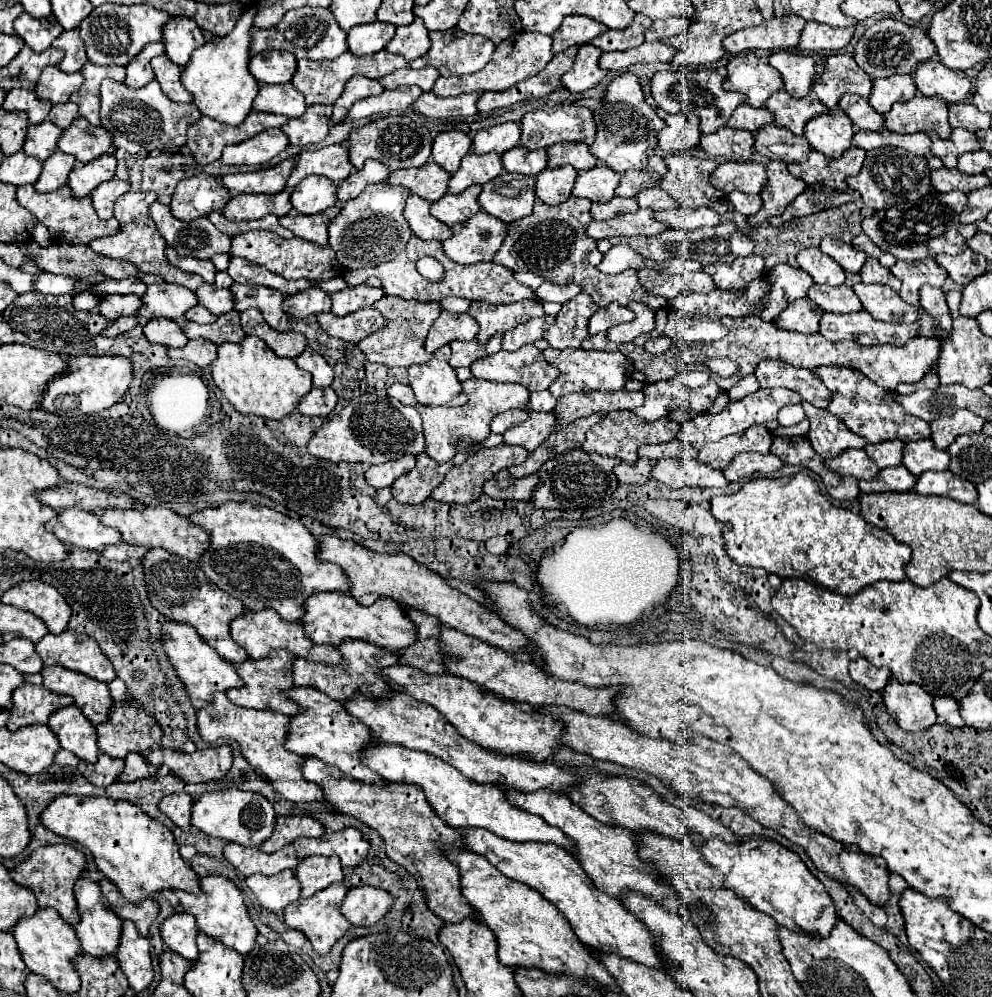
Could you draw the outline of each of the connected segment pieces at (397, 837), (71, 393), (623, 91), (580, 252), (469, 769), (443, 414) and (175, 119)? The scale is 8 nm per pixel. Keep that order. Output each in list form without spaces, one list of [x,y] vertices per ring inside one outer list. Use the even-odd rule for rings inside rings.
[[[315,757],[303,759],[303,777],[307,781],[323,785],[323,793],[327,793],[327,803],[335,811],[363,821],[381,835],[387,857],[403,865],[417,879],[417,885],[425,895],[427,907],[435,915],[451,923],[459,923],[473,915],[471,905],[459,891],[459,869],[439,853],[441,845],[463,847],[461,835],[455,833],[455,829],[451,829],[445,821],[441,821],[433,813],[419,787],[405,783],[389,783],[389,781],[385,785],[371,785],[365,781],[349,779],[339,769],[329,767]]]
[[[71,357],[69,369],[63,377],[55,377],[51,385],[47,385],[47,393],[43,395],[41,409],[57,413],[61,417],[77,417],[77,415],[93,415],[111,405],[115,405],[133,379],[133,365],[127,357]]]
[[[625,71],[609,83],[601,105],[593,111],[593,119],[597,125],[597,135],[589,151],[599,161],[615,169],[617,173],[647,167],[647,153],[657,147],[657,133],[659,129],[663,129],[663,119],[655,113],[653,107],[645,103],[643,89],[633,73]]]
[[[569,197],[565,203],[555,207],[537,201],[533,213],[509,225],[507,237],[501,249],[495,253],[493,261],[499,265],[509,267],[511,271],[531,271],[541,275],[545,281],[555,285],[579,285],[583,293],[591,295],[591,299],[599,307],[607,307],[609,303],[617,301],[621,305],[629,305],[631,301],[639,301],[651,309],[661,309],[667,305],[667,299],[647,293],[637,283],[637,271],[627,269],[623,275],[605,275],[599,273],[597,265],[603,255],[597,249],[597,241],[587,237],[587,225],[593,221],[591,217],[591,201]]]
[[[391,689],[385,697],[367,697],[365,693],[363,697],[355,697],[355,701],[343,701],[343,705],[353,717],[363,721],[377,739],[435,755],[459,769],[475,783],[499,783],[507,789],[519,791],[537,791],[543,787],[565,791],[571,783],[575,783],[575,775],[559,769],[553,761],[539,765],[535,761],[527,761],[527,757],[503,757],[501,753],[491,753],[489,749],[477,747],[473,741],[463,739],[457,729],[443,717],[443,713],[427,703],[409,697],[407,693],[399,693],[395,689]]]
[[[471,377],[467,381],[461,381],[461,385],[463,385],[463,391],[467,393],[469,401],[459,407],[421,407],[421,405],[417,405],[417,401],[413,397],[411,387],[403,385],[403,383],[394,383],[387,389],[388,397],[401,401],[403,405],[413,405],[421,411],[423,433],[425,433],[425,441],[427,441],[425,451],[437,463],[451,461],[457,453],[457,443],[461,439],[483,441],[491,433],[489,423],[497,413],[503,413],[507,409],[523,409],[529,401],[529,391],[517,383],[489,383],[489,381]]]
[[[105,79],[101,83],[101,127],[113,135],[113,145],[127,153],[139,151],[165,151],[185,145],[185,131],[201,117],[199,109],[189,103],[171,101],[157,81],[141,89],[131,89],[125,83]]]

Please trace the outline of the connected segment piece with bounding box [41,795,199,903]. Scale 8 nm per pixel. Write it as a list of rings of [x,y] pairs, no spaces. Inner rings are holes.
[[[59,795],[57,801],[43,811],[41,823],[53,833],[85,845],[95,857],[97,869],[103,871],[131,903],[165,889],[199,893],[199,875],[183,861],[173,833],[163,823],[147,817],[135,803],[113,801],[109,797]]]

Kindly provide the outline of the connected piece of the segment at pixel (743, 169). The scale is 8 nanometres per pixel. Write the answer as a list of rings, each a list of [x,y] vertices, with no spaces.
[[[727,161],[717,165],[711,173],[711,185],[723,193],[741,191],[741,193],[759,193],[767,181],[767,171],[763,163],[755,161]]]

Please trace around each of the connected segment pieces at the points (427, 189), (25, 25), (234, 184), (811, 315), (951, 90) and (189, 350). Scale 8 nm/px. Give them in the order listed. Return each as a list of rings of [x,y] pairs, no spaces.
[[[429,161],[421,167],[415,169],[401,169],[401,171],[391,171],[389,175],[389,185],[401,185],[409,189],[411,193],[435,203],[447,193],[447,183],[449,183],[449,173],[437,165],[435,161]]]
[[[23,13],[17,21],[15,21],[15,33],[25,41],[25,45],[29,45],[35,53],[41,53],[45,49],[51,47],[53,39],[63,31],[63,27],[55,21],[53,15],[45,17],[45,19],[35,19],[27,13]]]
[[[293,159],[281,161],[269,169],[255,173],[233,173],[223,177],[223,185],[233,193],[265,193],[275,195],[287,187],[287,179],[295,167]]]
[[[799,299],[799,301],[793,301],[791,305],[787,305],[787,309],[783,313],[779,313],[775,323],[787,331],[813,335],[819,329],[821,315],[823,315],[823,309],[819,309],[813,301]]]
[[[939,61],[921,63],[915,69],[915,85],[925,97],[939,97],[947,104],[965,100],[972,90],[965,73],[947,69]]]
[[[193,339],[183,349],[169,349],[171,359],[187,359],[197,367],[209,367],[217,357],[217,345],[207,339]]]

